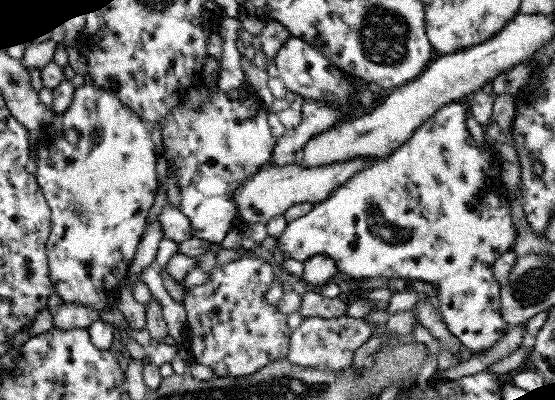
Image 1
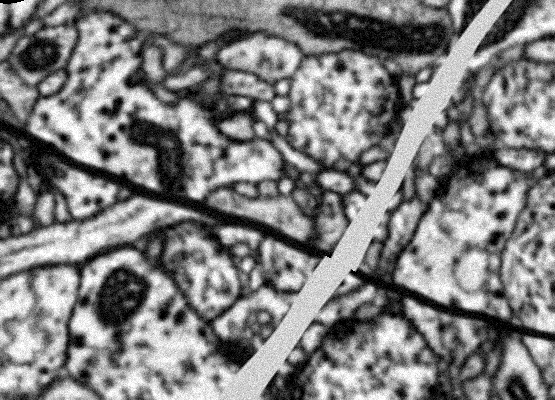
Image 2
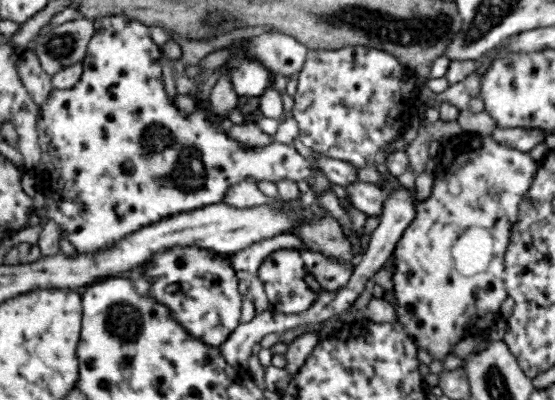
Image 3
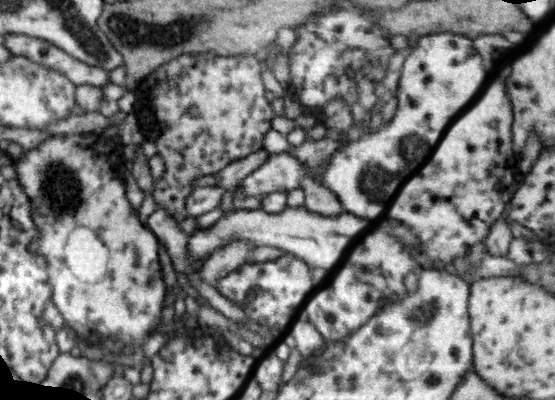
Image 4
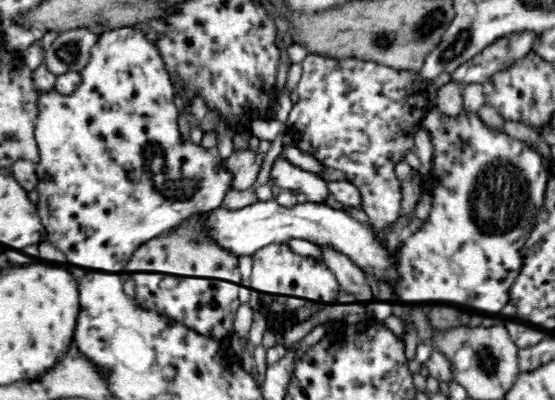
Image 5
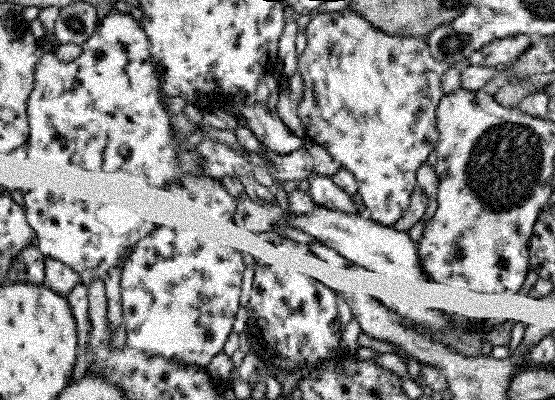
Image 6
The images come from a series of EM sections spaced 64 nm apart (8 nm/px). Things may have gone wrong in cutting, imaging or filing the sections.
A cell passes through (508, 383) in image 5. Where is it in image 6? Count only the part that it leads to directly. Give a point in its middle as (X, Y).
(480, 385)

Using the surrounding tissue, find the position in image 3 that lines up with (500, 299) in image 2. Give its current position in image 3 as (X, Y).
(496, 280)

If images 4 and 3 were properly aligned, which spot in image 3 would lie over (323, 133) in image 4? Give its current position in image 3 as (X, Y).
(238, 126)

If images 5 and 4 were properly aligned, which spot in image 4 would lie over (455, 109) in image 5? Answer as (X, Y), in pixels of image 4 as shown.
(100, 108)

